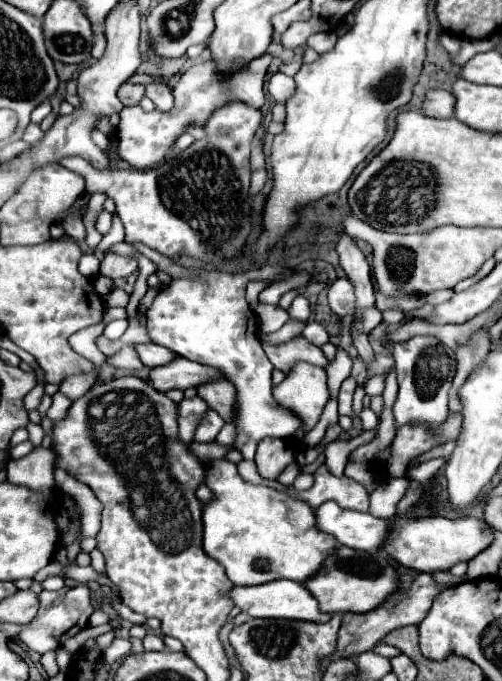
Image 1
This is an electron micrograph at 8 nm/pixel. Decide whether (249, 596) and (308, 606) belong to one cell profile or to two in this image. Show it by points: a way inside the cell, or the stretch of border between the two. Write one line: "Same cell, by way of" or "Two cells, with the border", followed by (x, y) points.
Same cell, by way of (297, 596)

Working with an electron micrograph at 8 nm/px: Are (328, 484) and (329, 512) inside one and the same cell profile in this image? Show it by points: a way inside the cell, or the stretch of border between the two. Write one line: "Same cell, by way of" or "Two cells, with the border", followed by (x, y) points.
Two cells, with the border (314, 510), (320, 507), (320, 505), (326, 503), (326, 501), (335, 501), (342, 509), (353, 509), (354, 511), (369, 512)

